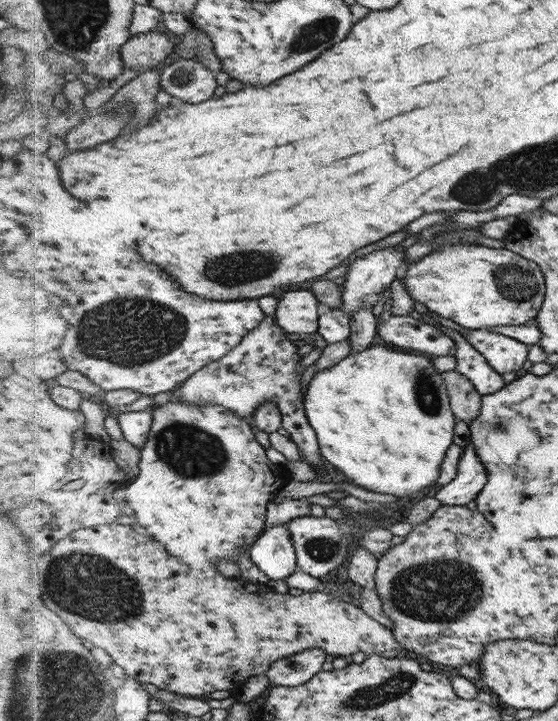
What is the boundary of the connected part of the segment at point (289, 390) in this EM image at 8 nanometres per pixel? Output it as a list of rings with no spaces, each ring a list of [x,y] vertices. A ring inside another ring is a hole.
[[[267,316],[232,353],[205,366],[184,382],[180,389],[175,390],[173,400],[227,406],[244,418],[255,414],[264,403],[276,401],[283,416],[281,427],[290,433],[290,440],[298,445],[303,461],[310,464],[317,476],[326,481],[333,472],[321,457],[320,442],[316,431],[310,426],[300,392],[301,375],[306,368],[299,364],[302,358],[298,355],[299,347],[289,341],[284,333],[283,328],[277,323],[277,317]]]

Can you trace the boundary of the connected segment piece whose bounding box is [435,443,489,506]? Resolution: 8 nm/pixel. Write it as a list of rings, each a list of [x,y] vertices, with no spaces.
[[[470,443],[464,447],[457,477],[442,486],[435,497],[444,506],[465,506],[476,500],[488,482],[485,464],[480,460],[475,446]]]

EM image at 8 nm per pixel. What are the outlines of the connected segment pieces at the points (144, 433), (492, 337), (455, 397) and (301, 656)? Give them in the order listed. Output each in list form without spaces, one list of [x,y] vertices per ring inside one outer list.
[[[149,408],[145,411],[122,413],[118,419],[125,438],[142,451],[154,429],[154,410]]]
[[[455,328],[480,354],[485,355],[498,374],[522,373],[522,366],[528,359],[529,345],[486,329]]]
[[[449,370],[442,375],[454,414],[457,415],[458,420],[469,424],[481,414],[481,401],[484,396],[464,374]]]
[[[304,650],[278,659],[267,674],[277,686],[300,686],[322,671],[324,662],[324,650]]]

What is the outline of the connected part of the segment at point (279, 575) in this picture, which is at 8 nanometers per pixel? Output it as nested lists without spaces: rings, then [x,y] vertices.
[[[278,524],[268,529],[252,548],[254,562],[272,580],[288,579],[298,571],[296,552],[292,546],[290,532]]]

